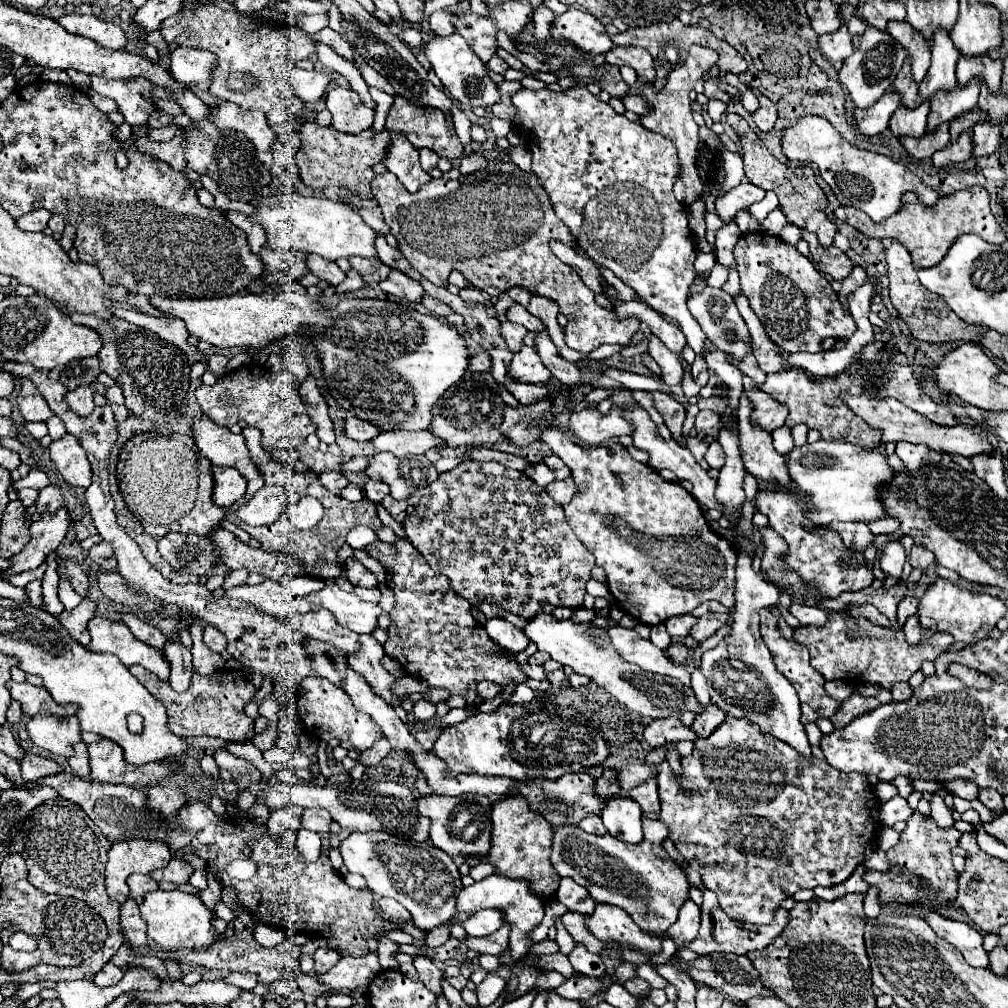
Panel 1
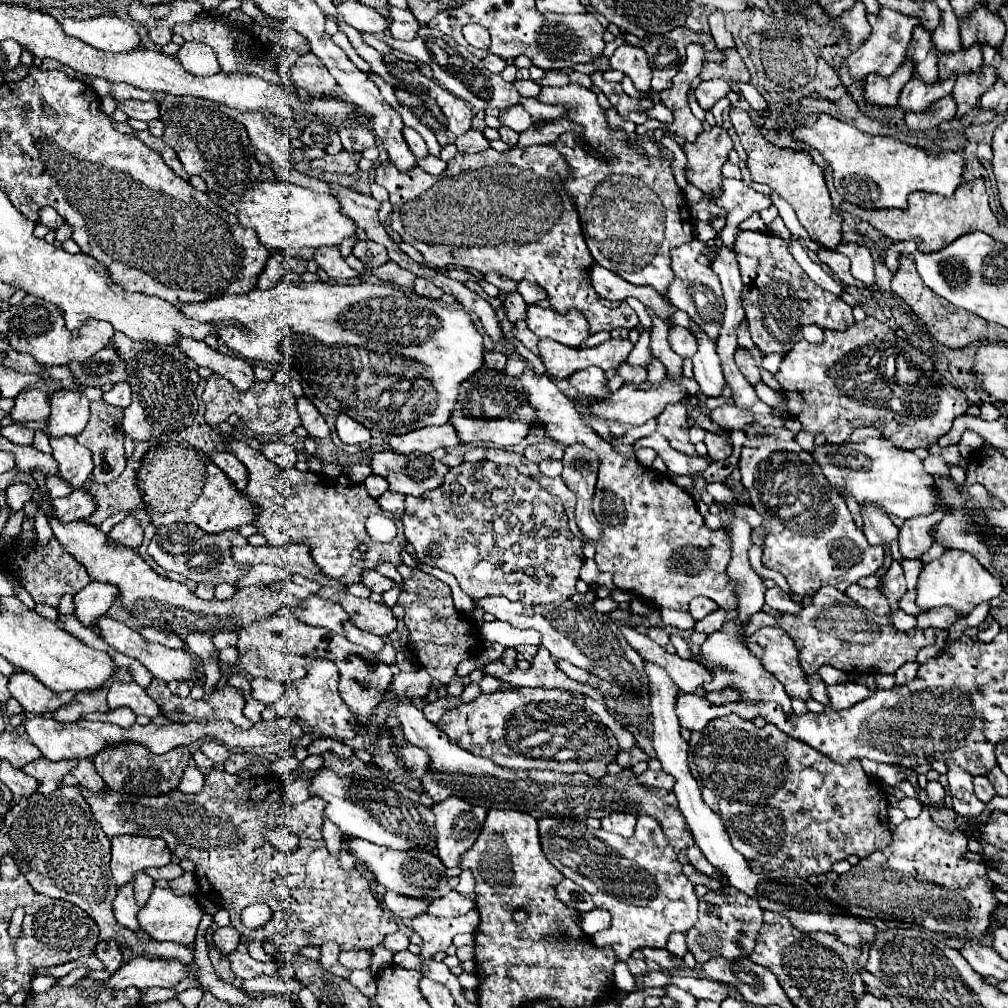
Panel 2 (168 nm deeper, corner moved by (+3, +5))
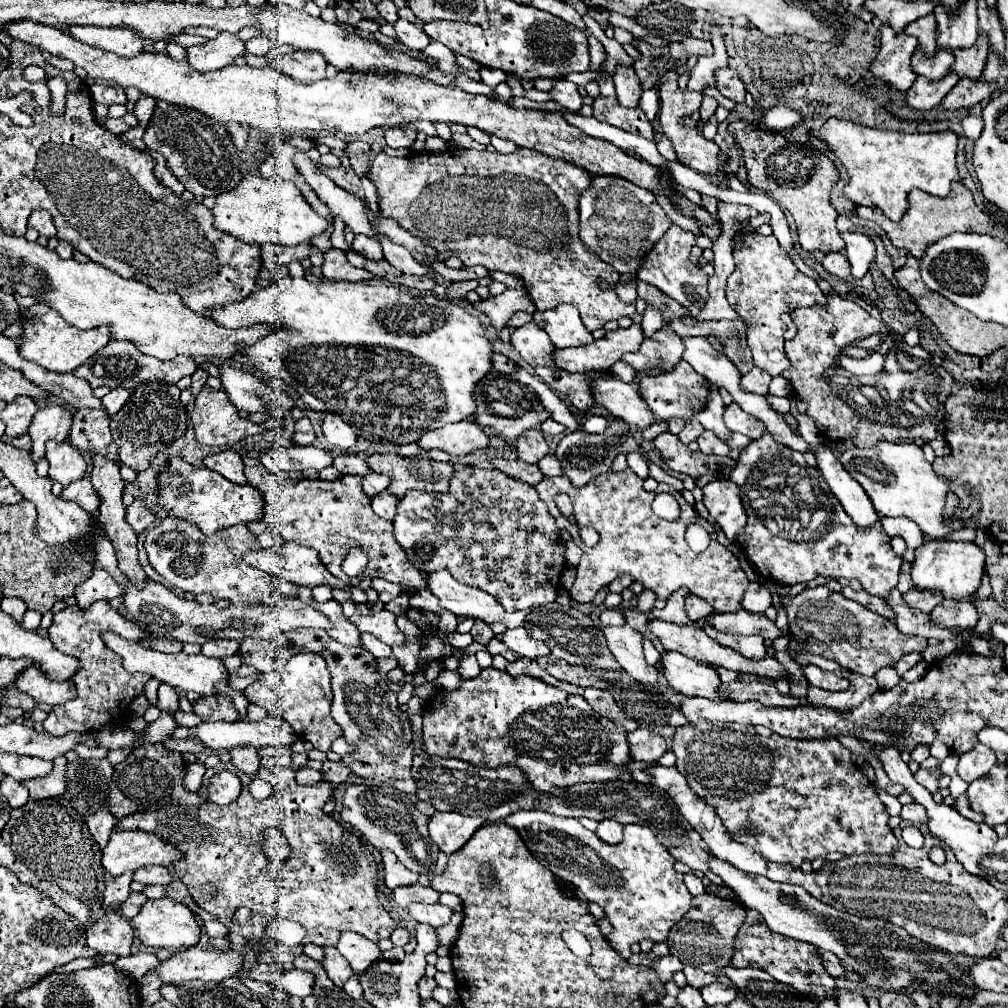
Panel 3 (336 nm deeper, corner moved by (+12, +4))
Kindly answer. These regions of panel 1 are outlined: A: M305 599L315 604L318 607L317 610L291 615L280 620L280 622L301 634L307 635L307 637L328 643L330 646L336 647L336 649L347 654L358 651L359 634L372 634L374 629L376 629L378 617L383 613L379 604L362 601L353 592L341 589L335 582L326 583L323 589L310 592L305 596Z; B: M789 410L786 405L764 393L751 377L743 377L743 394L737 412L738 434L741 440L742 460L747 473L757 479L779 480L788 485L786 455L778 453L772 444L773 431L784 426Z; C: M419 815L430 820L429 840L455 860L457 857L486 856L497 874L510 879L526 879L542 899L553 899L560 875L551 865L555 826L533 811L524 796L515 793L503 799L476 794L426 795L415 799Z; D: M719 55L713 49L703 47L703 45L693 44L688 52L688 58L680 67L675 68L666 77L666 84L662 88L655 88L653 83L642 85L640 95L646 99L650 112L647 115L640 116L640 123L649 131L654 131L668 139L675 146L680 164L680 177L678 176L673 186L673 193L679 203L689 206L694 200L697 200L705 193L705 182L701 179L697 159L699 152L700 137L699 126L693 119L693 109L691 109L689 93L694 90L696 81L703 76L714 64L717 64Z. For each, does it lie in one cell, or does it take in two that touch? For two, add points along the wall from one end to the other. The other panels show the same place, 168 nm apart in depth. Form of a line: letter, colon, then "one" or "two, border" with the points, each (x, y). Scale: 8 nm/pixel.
A: two, border (318, 607), (325, 608), (342, 626), (358, 634)
B: two, border (743, 393), (750, 403), (750, 423), (766, 430), (770, 434)
C: two, border (494, 799), (491, 804), (490, 813), (491, 841), (485, 855)
D: one

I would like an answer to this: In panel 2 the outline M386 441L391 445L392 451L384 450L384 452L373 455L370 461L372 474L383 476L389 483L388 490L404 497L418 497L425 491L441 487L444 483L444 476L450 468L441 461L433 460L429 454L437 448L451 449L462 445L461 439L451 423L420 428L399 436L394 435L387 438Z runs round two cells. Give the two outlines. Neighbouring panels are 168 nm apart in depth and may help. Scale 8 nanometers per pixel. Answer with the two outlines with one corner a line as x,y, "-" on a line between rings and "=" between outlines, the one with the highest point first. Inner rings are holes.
451,423
420,428
399,436
394,435
387,438
386,441
391,445
392,451
407,455
431,454
437,448
451,449
462,445
461,439
=
388,450
375,453
370,465
372,474
387,480
390,492
404,497
418,497
425,491
441,487
450,469
429,454
407,455

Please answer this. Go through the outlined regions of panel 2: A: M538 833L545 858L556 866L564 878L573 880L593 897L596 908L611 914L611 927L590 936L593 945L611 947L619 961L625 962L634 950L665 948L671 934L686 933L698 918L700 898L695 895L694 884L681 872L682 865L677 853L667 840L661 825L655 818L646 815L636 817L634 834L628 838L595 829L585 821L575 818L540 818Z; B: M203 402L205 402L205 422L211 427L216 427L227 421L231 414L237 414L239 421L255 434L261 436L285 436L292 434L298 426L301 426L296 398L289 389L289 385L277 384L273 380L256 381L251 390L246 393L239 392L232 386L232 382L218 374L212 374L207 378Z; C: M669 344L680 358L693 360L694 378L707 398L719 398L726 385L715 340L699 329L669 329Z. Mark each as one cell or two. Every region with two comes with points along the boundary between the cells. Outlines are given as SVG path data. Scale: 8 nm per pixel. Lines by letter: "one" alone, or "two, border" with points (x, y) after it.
A: one
B: one
C: two, border (693, 330), (693, 335), (697, 339), (697, 348), (692, 355), (692, 359)

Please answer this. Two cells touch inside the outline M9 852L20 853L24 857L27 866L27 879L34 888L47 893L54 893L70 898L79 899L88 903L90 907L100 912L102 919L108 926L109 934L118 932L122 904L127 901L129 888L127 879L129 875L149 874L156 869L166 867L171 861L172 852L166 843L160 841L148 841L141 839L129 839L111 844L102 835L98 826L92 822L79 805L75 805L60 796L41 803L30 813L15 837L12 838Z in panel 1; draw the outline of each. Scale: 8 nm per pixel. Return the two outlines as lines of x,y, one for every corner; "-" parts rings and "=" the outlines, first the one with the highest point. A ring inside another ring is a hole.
60,796
41,803
30,813
15,837
9,852
20,853
27,866
27,879
34,888
88,903
100,912
109,934
121,928
120,903
114,902
105,889
104,870
112,844
102,835
79,805
=
129,839
112,844
104,870
107,895
122,906
129,896
129,875
149,874
166,867
171,859
170,848
160,841

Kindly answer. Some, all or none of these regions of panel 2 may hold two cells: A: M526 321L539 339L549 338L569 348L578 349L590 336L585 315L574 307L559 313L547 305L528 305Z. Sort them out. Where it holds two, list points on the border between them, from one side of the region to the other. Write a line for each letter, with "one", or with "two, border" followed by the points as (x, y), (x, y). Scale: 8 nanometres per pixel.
A: one

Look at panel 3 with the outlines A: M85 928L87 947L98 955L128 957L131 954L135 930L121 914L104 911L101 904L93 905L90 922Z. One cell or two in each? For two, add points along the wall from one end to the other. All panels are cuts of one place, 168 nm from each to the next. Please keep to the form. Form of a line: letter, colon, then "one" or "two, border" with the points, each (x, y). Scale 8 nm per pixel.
A: one

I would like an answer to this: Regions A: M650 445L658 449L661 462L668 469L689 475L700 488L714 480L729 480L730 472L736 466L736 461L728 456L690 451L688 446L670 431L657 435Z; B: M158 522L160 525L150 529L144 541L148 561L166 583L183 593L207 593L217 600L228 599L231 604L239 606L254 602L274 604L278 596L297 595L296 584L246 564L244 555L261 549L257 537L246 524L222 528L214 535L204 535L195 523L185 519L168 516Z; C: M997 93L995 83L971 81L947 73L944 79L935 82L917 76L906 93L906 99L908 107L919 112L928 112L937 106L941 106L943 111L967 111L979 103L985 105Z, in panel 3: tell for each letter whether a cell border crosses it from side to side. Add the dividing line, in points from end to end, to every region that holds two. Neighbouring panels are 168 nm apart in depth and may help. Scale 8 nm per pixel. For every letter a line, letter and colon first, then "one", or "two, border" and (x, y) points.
A: one
B: one
C: two, border (961, 78), (941, 99), (941, 105)

